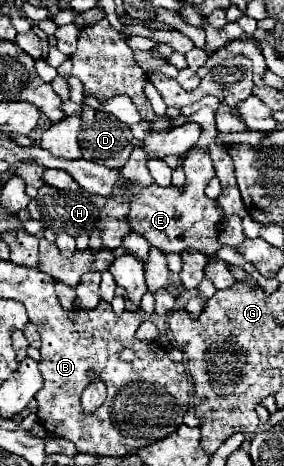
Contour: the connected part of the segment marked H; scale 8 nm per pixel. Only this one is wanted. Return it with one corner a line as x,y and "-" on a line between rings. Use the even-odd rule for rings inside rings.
43,184
39,188
37,196
31,198
27,212
31,214
31,218
39,220
43,224
43,228
53,230
55,234
65,232
65,234
71,234
75,238
79,234
87,234
87,236
99,234
103,247
114,250
121,246
123,237
131,230
127,222
127,210
129,208
129,198
124,196
110,194
103,197
90,194
82,188
75,192
67,192
67,190
61,192
59,188

